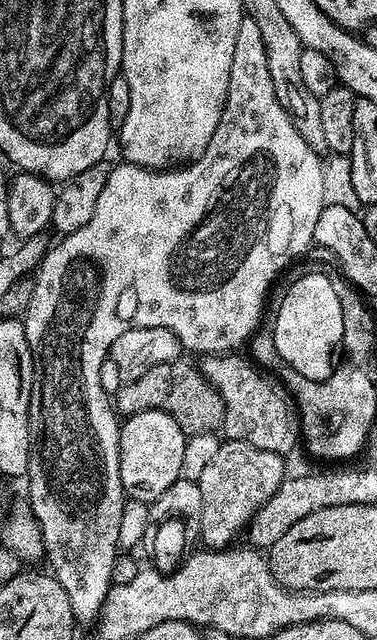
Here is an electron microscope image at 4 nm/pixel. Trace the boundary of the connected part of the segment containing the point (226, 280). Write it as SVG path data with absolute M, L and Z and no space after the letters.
M243 16L240 31L236 31L236 51L232 51L232 71L228 83L228 95L220 115L220 123L208 143L208 147L197 161L189 165L175 167L169 171L145 169L129 163L115 164L108 175L107 183L96 200L92 219L78 231L72 231L61 238L62 242L49 248L41 265L36 270L34 290L31 303L24 316L28 347L34 356L34 386L28 407L28 427L30 428L30 466L26 472L30 481L28 500L30 509L42 528L42 538L46 548L45 560L50 561L49 572L64 587L64 595L68 595L68 603L72 607L72 615L79 623L93 624L101 612L102 605L111 591L114 577L114 560L120 554L118 536L120 535L120 519L124 502L122 484L120 483L120 417L112 404L111 394L106 393L100 385L100 367L107 359L112 343L124 335L124 331L136 327L164 327L180 339L183 350L190 349L197 355L217 355L219 353L234 353L247 344L254 335L254 330L263 320L262 304L266 301L266 292L270 284L278 277L278 272L289 263L293 257L298 257L306 248L314 245L316 219L320 219L320 211L328 204L326 197L326 173L322 170L323 158L304 139L300 139L300 131L292 127L292 119L284 107L280 107L280 99L276 99L276 91L272 88L272 75L268 75L268 55L264 51L264 39L260 35L260 27L248 16Z

